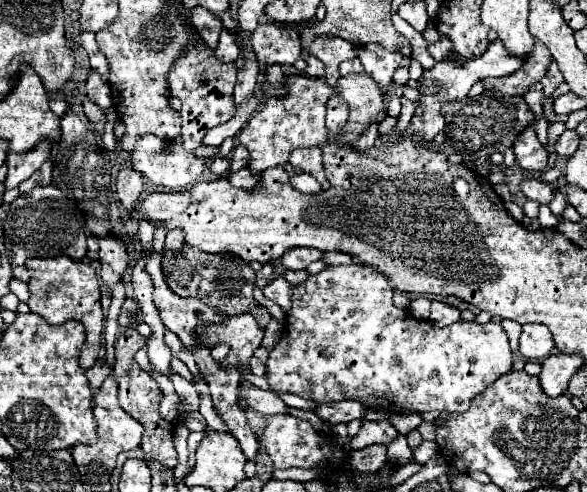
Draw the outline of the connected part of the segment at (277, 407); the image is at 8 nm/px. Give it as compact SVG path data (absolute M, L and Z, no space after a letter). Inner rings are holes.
M251 385L251 393L247 393L247 403L251 409L263 413L263 415L277 415L277 413L289 413L289 407L283 403L283 399L271 391L263 391Z

